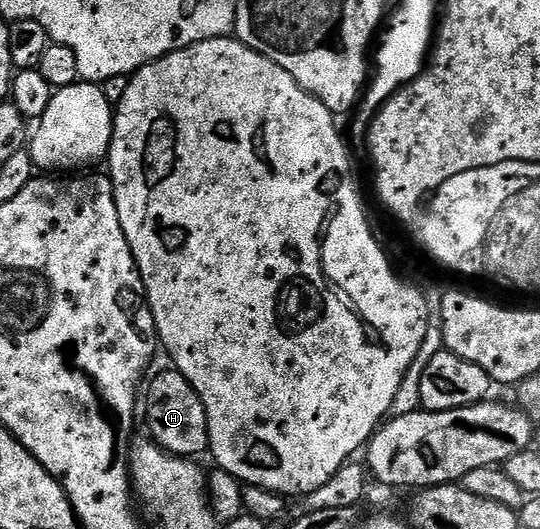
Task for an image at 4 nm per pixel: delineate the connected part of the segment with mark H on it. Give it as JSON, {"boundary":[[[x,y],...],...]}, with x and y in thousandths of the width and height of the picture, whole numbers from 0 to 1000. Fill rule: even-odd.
{"boundary":[[[324,698],[296,701],[281,716],[274,732],[274,749],[263,754],[263,792],[274,798],[280,836],[302,847],[311,858],[335,864],[359,864],[385,853],[389,811],[381,788],[381,766],[374,766],[374,750]]]}

